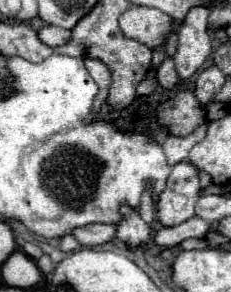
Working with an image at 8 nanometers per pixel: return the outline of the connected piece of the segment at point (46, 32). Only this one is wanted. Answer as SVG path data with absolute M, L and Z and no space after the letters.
M44 26L36 34L38 34L38 40L44 42L46 46L60 46L70 40L70 30L62 30L58 26Z

